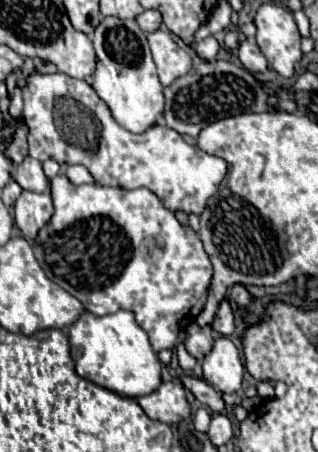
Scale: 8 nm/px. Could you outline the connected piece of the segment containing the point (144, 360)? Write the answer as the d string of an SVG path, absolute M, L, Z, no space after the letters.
M119 310L111 316L93 316L91 312L83 312L67 330L71 358L81 378L129 398L157 390L161 382L161 362L153 352L147 334L135 322L133 312Z

